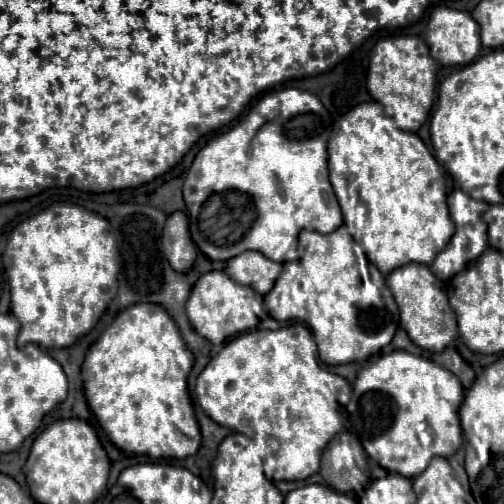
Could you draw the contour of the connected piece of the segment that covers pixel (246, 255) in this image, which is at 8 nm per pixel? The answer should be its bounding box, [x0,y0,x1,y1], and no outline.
[226,251,280,295]

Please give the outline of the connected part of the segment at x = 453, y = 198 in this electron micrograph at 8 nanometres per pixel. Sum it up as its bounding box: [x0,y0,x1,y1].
[430,189,488,281]

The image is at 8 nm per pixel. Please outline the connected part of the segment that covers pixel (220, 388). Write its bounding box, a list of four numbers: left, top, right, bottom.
[196,325,352,487]

